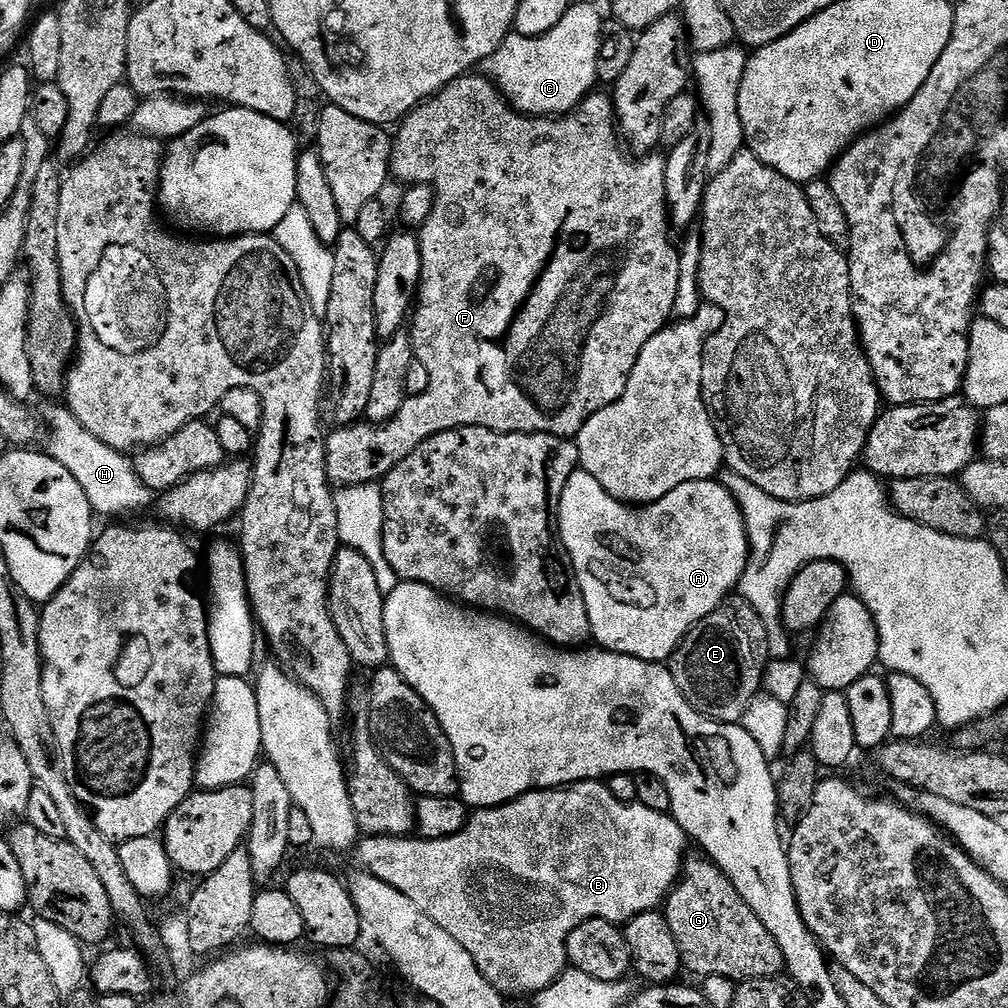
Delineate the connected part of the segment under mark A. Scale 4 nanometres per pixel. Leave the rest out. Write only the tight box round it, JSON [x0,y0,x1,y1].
[558,470,748,661]

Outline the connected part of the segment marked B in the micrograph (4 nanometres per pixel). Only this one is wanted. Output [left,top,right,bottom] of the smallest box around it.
[354,780,690,998]

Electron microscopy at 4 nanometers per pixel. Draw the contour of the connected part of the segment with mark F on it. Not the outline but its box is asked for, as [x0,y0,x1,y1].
[324,74,680,486]

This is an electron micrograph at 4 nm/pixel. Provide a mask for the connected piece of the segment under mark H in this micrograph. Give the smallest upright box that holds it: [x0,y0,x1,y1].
[47,407,152,514]

